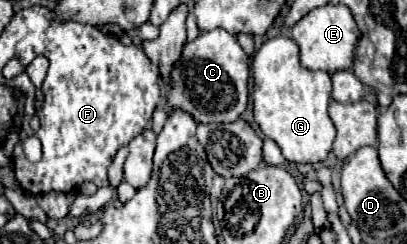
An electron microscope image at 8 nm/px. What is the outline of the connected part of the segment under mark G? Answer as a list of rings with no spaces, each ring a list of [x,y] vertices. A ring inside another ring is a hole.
[[[277,36],[267,40],[253,58],[253,114],[261,132],[275,140],[285,160],[295,164],[323,162],[335,142],[335,126],[327,114],[331,100],[331,76],[327,72],[311,72],[299,64],[299,46],[289,36]]]

